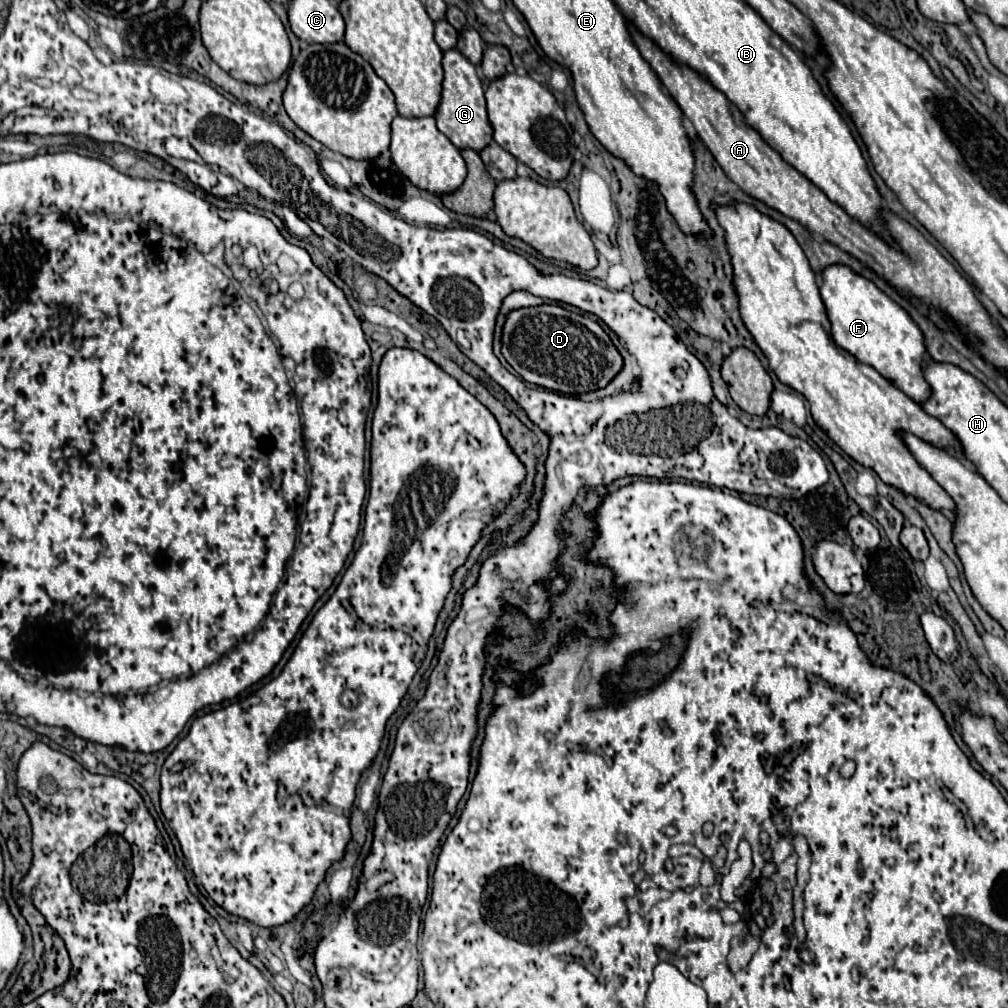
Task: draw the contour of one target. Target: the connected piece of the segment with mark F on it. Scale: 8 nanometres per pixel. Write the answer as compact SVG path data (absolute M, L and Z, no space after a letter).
M839 264L825 268L821 298L831 320L831 336L843 350L859 362L873 366L917 404L923 404L931 396L931 386L923 376L923 356L927 352L923 332L897 302L883 294L871 280Z

